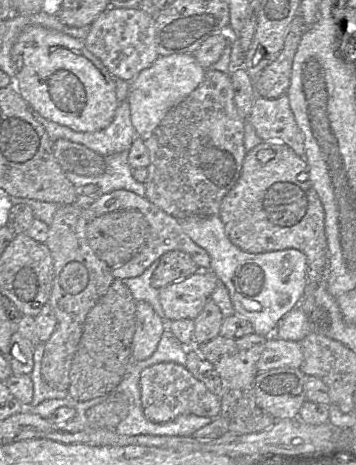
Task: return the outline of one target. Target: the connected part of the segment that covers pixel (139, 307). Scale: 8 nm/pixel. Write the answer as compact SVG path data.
M145 301L136 303L136 327L131 358L134 362L148 359L156 350L167 322Z

